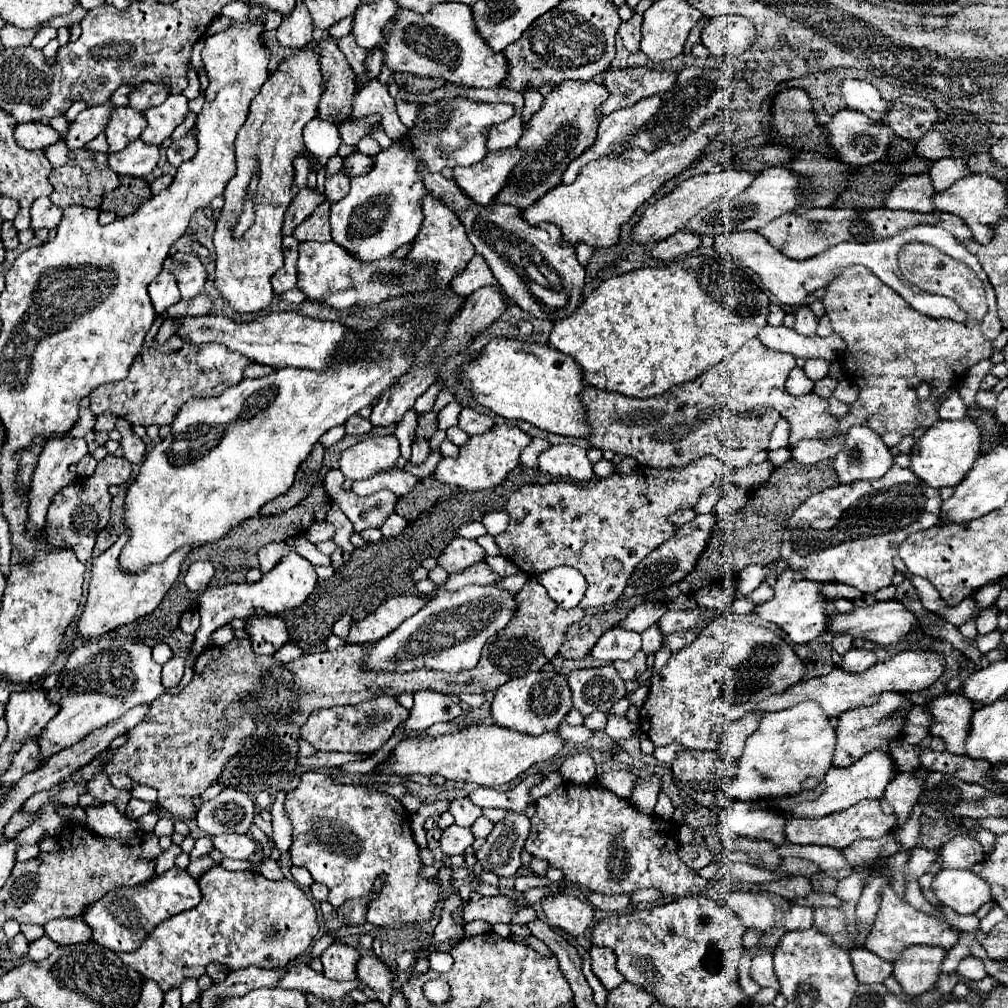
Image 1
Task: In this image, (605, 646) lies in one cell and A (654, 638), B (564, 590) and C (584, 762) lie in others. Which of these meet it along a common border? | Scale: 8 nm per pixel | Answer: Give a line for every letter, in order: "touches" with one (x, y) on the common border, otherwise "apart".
A: touches (641, 641)
B: apart
C: apart

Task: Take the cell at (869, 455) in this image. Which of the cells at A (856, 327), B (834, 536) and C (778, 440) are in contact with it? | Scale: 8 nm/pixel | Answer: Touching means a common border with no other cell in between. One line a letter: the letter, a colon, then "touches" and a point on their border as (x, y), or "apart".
A: touches (866, 427)
B: touches (869, 479)
C: apart

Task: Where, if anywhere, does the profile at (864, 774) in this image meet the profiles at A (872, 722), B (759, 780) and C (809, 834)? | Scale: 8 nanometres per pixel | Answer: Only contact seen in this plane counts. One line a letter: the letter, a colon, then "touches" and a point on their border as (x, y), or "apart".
A: touches (861, 757)
B: touches (804, 790)
C: touches (835, 811)

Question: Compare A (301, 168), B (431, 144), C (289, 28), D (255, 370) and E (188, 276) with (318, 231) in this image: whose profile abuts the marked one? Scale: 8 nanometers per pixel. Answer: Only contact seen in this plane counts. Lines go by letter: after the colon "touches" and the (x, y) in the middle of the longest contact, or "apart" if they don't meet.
A: apart
B: touches (329, 222)
C: apart
D: apart
E: apart

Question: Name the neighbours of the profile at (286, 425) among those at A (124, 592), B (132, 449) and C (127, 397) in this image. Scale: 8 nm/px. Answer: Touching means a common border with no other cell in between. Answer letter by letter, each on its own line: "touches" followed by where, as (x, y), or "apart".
A: touches (150, 564)
B: touches (143, 457)
C: touches (205, 397)

